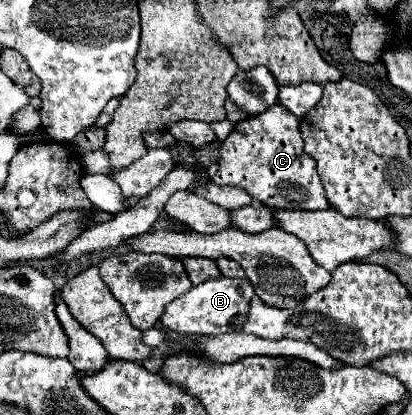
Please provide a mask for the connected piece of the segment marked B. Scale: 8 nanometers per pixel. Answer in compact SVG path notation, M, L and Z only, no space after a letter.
M225 276L215 278L215 280L205 280L203 284L193 286L185 296L179 296L171 304L167 304L167 308L161 316L161 324L167 330L179 332L183 336L191 336L191 334L219 336L219 334L235 332L235 330L243 328L253 296L255 296L255 292L253 292L249 280L225 278Z

